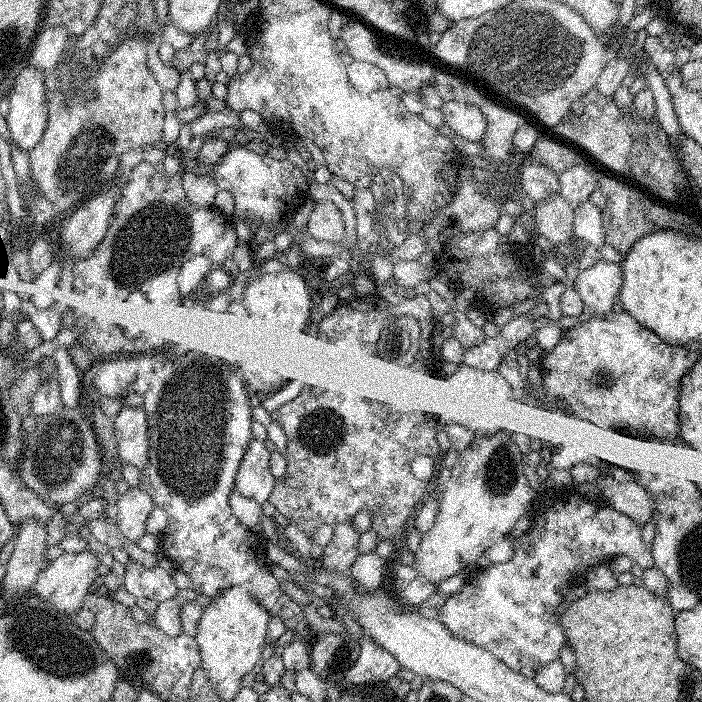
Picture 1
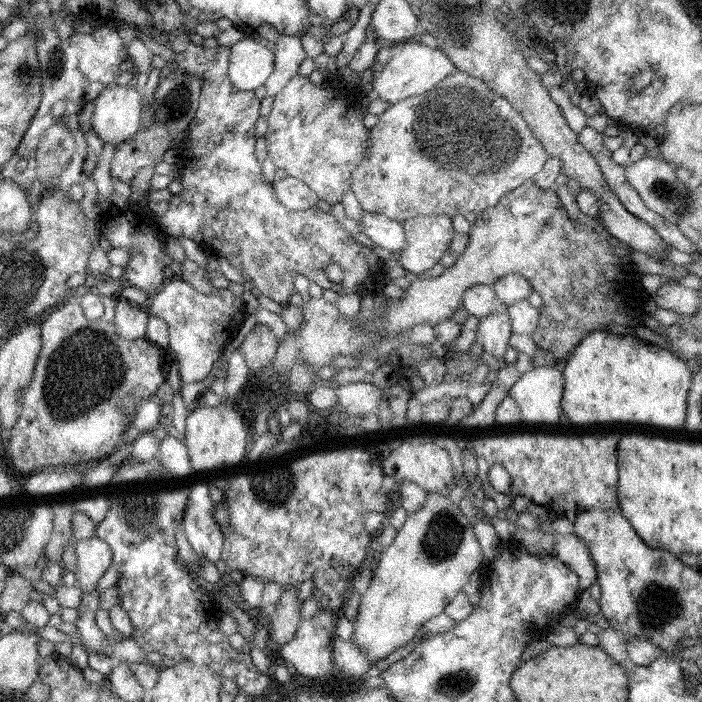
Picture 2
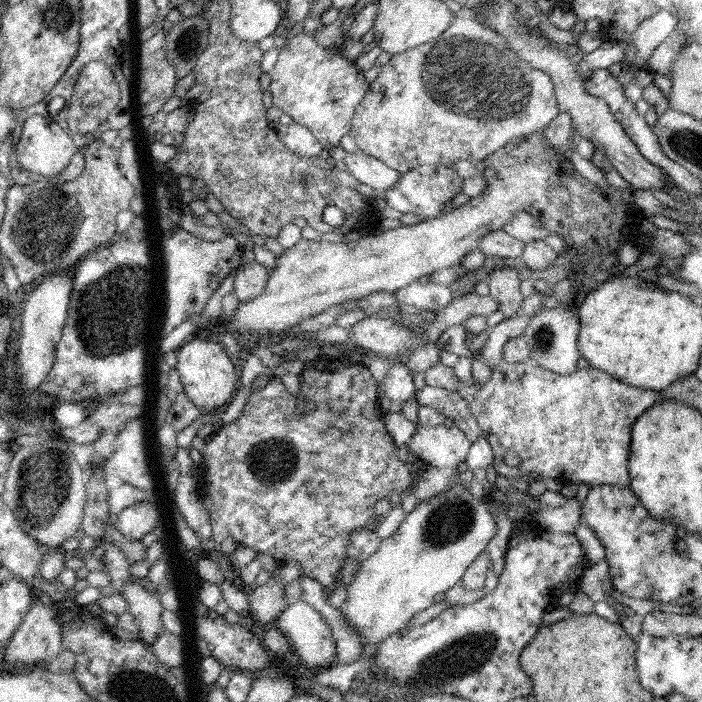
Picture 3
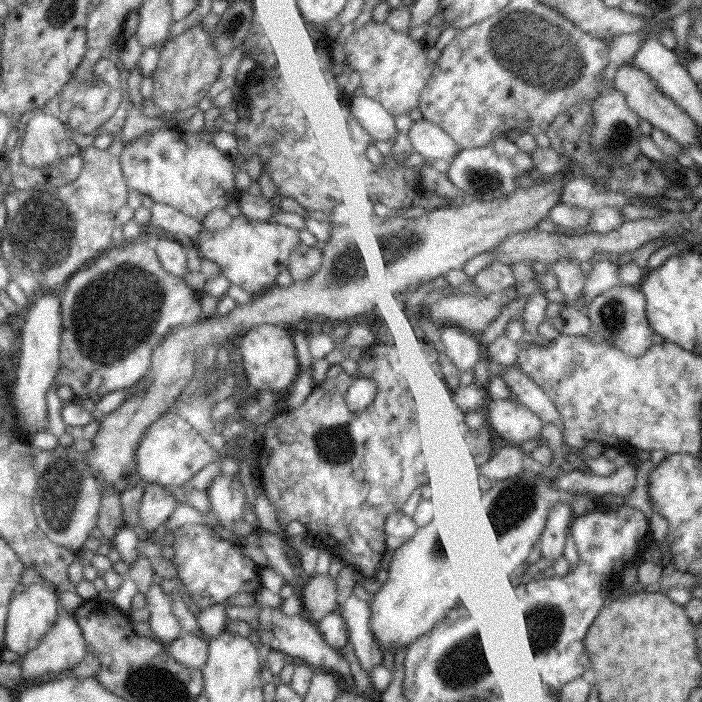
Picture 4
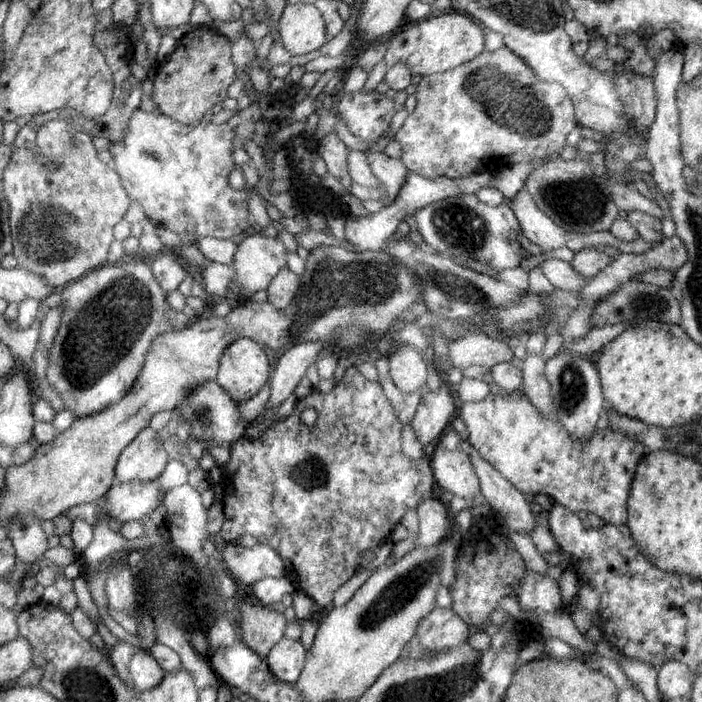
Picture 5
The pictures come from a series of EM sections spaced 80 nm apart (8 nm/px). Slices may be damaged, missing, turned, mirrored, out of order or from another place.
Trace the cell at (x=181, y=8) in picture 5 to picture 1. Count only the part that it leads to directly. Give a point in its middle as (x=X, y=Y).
(x=193, y=0)

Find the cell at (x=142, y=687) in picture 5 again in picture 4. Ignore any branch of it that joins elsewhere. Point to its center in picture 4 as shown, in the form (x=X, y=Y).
(x=192, y=651)

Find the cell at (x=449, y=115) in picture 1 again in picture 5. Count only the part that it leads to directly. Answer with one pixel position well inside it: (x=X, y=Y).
(x=391, y=172)

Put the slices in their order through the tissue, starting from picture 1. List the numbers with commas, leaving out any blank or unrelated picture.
1, 2, 3, 4, 5

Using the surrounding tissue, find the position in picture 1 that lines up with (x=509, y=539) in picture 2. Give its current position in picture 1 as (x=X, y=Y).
(x=561, y=488)

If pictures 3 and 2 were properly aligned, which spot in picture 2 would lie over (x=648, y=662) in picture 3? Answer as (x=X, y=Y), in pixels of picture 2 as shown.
(x=636, y=697)

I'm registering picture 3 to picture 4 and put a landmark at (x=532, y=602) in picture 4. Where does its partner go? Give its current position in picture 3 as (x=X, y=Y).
(x=456, y=629)

